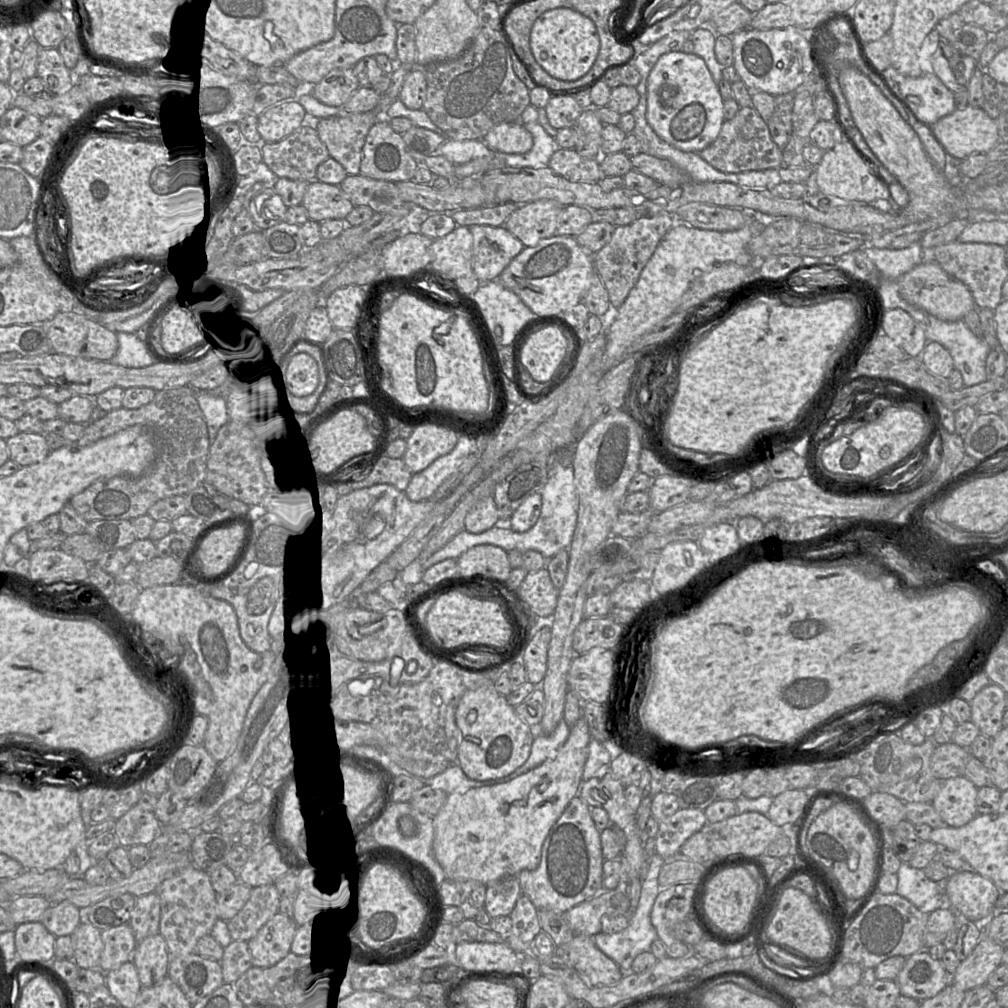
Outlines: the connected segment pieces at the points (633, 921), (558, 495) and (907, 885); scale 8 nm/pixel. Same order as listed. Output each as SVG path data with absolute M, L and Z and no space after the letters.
M655 853L646 862L639 903L637 909L629 919L628 926L617 933L606 934L601 931L593 936L593 941L597 948L615 961L624 972L630 972L630 967L634 959L643 952L649 952L651 944L658 939L656 929L651 922L651 911L654 901L661 890L658 883L658 876L663 864L664 859L658 853Z
M572 465L565 468L550 468L549 478L541 492L542 507L539 518L535 525L528 531L519 533L510 527L492 527L482 533L473 534L466 530L460 531L443 548L434 553L423 563L423 570L446 560L458 559L470 548L489 544L502 548L506 552L517 550L524 553L535 550L541 553L547 560L554 557L563 549L569 549L576 529L578 517L578 497L574 484L574 471Z
M901 863L897 876L896 893L921 912L930 914L939 908L950 909L952 906L946 898L948 878L934 882L927 878L922 869L913 868L908 863Z

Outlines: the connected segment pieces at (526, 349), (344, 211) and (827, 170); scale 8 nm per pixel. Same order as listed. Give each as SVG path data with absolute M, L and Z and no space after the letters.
M555 326L529 332L519 347L519 356L530 378L547 382L566 352L566 339Z
M314 180L308 184L301 205L310 220L322 222L328 219L342 219L354 208L339 185Z
M845 140L835 144L832 149L824 151L821 162L815 167L815 173L819 192L824 195L833 195L849 201L866 203L890 199L888 186L882 184L869 172L863 159Z

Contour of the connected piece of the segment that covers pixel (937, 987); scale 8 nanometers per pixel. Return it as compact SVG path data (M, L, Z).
M921 950L906 958L895 981L901 995L921 1002L949 985L950 976L941 960L934 959L927 950Z

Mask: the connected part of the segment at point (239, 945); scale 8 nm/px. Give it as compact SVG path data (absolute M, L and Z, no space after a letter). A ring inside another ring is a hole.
M232 940L223 949L220 965L223 982L235 983L252 966L248 942L244 940Z

